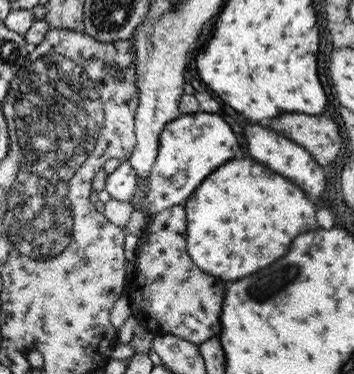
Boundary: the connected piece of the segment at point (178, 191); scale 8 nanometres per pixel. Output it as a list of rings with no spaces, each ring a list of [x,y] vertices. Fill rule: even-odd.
[[[191,113],[181,115],[166,123],[159,134],[157,155],[150,169],[149,185],[147,186],[146,209],[142,212],[146,223],[162,209],[183,202],[195,191],[195,187],[219,165],[233,159],[239,151],[237,139],[229,125],[211,113]],[[183,173],[183,183],[175,185],[177,175]]]

